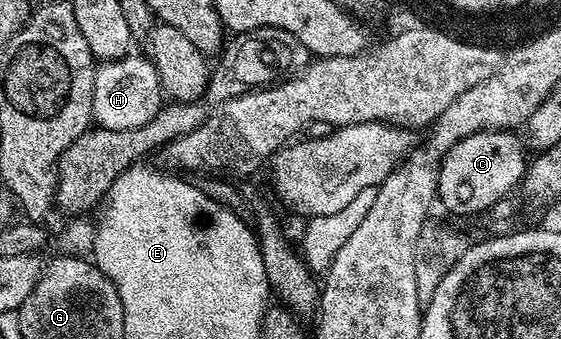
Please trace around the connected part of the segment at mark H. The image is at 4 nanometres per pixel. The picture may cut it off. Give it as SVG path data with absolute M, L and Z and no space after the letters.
M129 53L122 59L101 62L94 77L92 122L106 129L138 129L153 119L162 106L160 78L152 60L143 54Z

